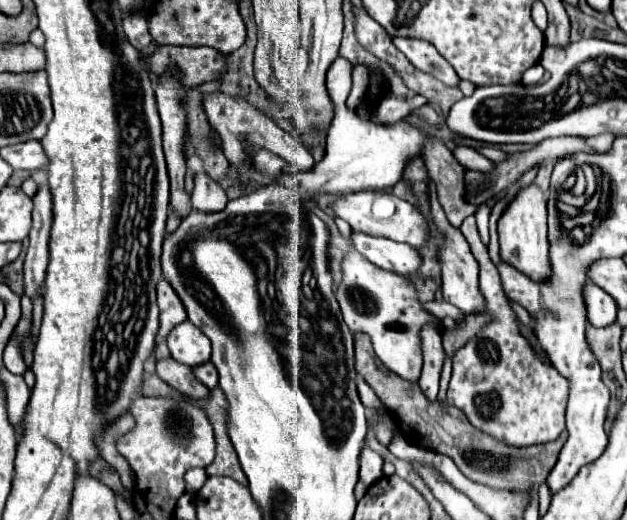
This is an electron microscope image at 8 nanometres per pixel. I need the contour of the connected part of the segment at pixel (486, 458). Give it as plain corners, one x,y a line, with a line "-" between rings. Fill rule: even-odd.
355,334
355,370
357,374
365,378
365,382
375,390
381,402
389,408
399,428
403,430
403,436
409,442
449,456
457,464
457,468
473,482
481,482
485,486
499,488
499,490
527,492
533,484
541,484
549,476
563,444
567,442
567,434
561,434
557,442
549,442
541,446
527,446
527,448
515,448
515,446
495,440
493,436
477,430
467,420
467,416
459,408
453,408
447,400
429,402
429,398
425,398
417,382
409,382
393,374
385,366
381,366
379,358
373,352
371,338
367,338
367,334

